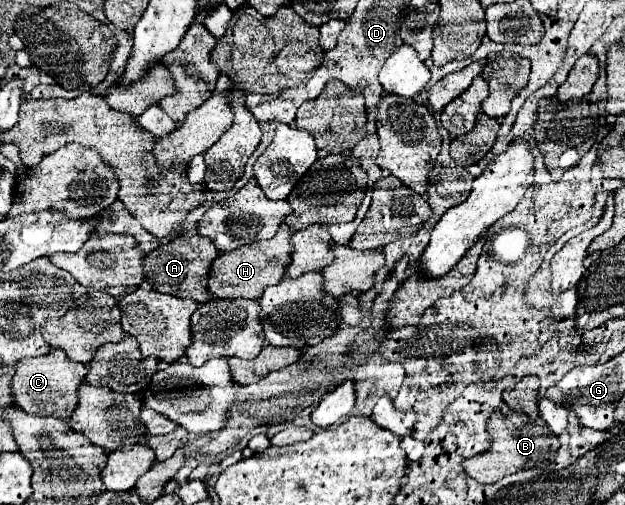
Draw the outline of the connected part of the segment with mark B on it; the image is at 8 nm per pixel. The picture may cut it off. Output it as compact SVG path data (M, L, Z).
M512 411L510 415L492 415L490 423L490 439L492 439L492 449L488 453L476 455L472 459L464 461L464 469L470 477L474 477L480 483L496 483L506 475L518 473L522 469L530 469L530 467L548 467L558 449L560 449L560 441L558 437L550 431L550 427L538 417L532 419L524 413L516 413Z

